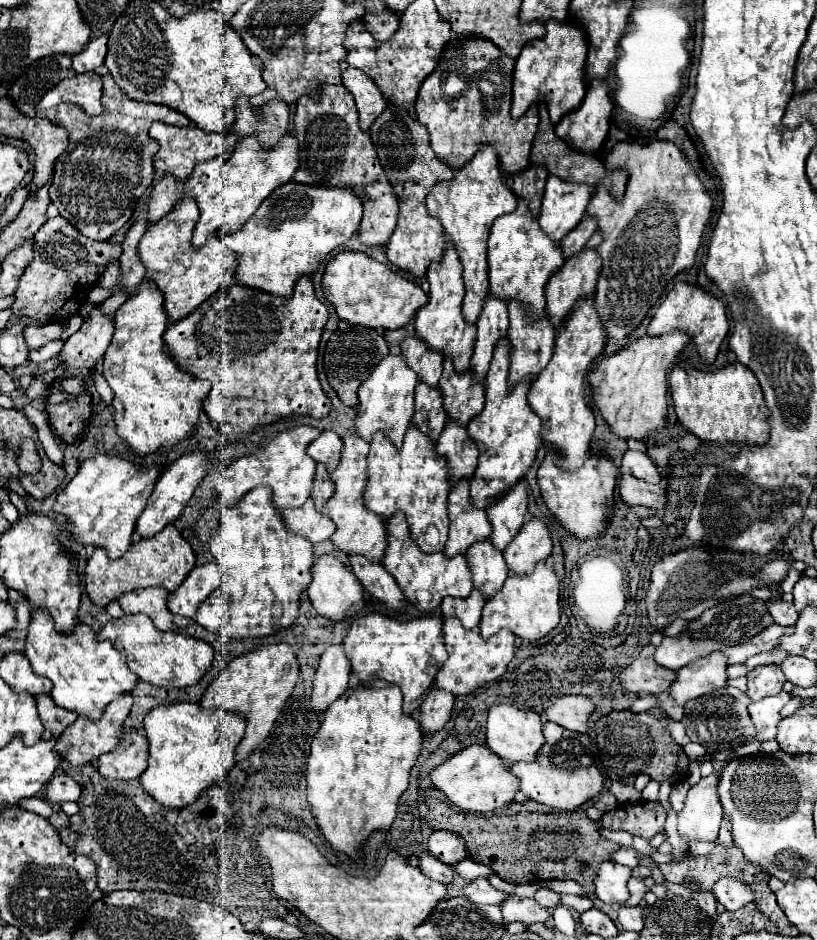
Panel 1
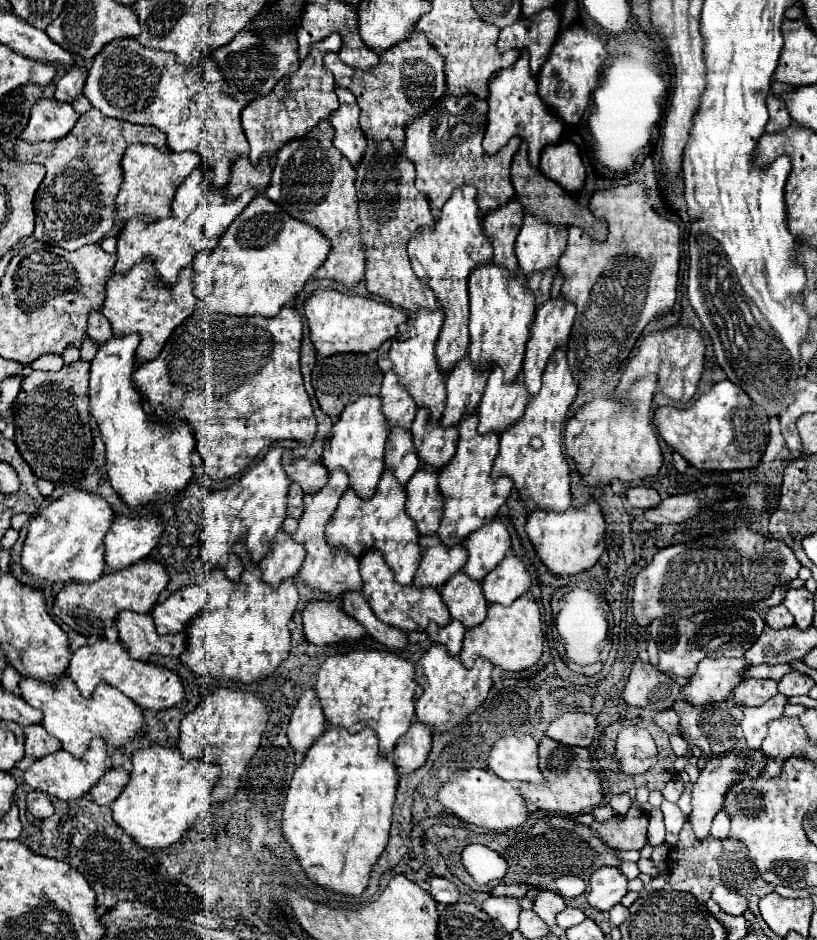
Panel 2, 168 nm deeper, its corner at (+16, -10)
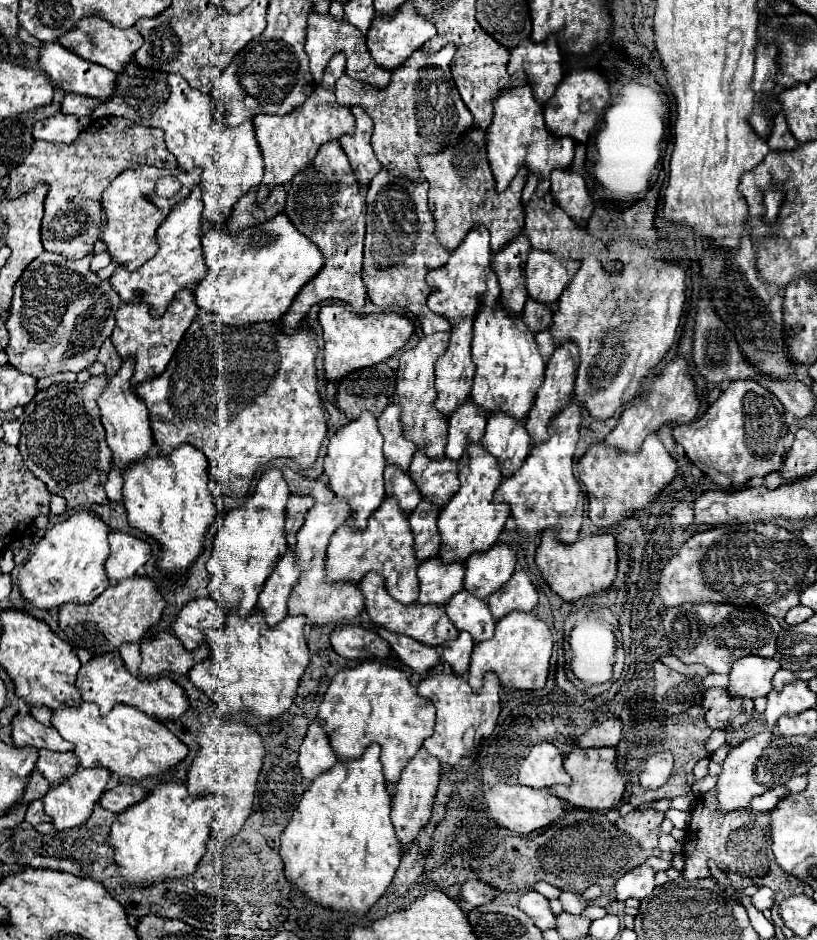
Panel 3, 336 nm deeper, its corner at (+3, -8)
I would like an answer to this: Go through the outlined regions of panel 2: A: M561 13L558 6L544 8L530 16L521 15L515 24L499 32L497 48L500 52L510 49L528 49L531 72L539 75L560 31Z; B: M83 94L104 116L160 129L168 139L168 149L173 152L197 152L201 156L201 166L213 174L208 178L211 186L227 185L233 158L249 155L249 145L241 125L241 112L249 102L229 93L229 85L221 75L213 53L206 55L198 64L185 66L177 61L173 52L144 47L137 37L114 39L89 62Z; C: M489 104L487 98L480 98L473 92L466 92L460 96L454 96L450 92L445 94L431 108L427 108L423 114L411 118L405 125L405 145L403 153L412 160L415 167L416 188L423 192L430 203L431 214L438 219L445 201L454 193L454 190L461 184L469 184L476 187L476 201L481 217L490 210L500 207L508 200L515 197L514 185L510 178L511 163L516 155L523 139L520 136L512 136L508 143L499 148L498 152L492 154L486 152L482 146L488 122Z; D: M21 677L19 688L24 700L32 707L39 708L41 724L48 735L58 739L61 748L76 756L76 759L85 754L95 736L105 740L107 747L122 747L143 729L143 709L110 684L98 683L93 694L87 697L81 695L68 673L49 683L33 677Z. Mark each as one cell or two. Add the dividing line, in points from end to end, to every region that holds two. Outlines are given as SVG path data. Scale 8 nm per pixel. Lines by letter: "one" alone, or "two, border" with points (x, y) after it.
A: one
B: one
C: one
D: one

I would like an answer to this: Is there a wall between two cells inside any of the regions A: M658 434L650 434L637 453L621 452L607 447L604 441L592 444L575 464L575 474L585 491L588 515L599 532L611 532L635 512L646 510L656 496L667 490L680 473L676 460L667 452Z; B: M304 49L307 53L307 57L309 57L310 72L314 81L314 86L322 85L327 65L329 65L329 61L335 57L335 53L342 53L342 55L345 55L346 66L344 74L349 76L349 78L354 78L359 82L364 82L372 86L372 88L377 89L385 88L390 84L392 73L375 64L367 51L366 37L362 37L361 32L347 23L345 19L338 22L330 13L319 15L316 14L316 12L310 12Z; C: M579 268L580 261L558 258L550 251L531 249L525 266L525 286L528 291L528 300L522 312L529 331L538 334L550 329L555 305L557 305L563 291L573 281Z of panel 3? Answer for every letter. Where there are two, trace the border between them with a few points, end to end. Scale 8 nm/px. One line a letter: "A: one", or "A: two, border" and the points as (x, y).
A: one
B: one
C: two, border (528, 299), (535, 298), (540, 302), (549, 303), (554, 306)

